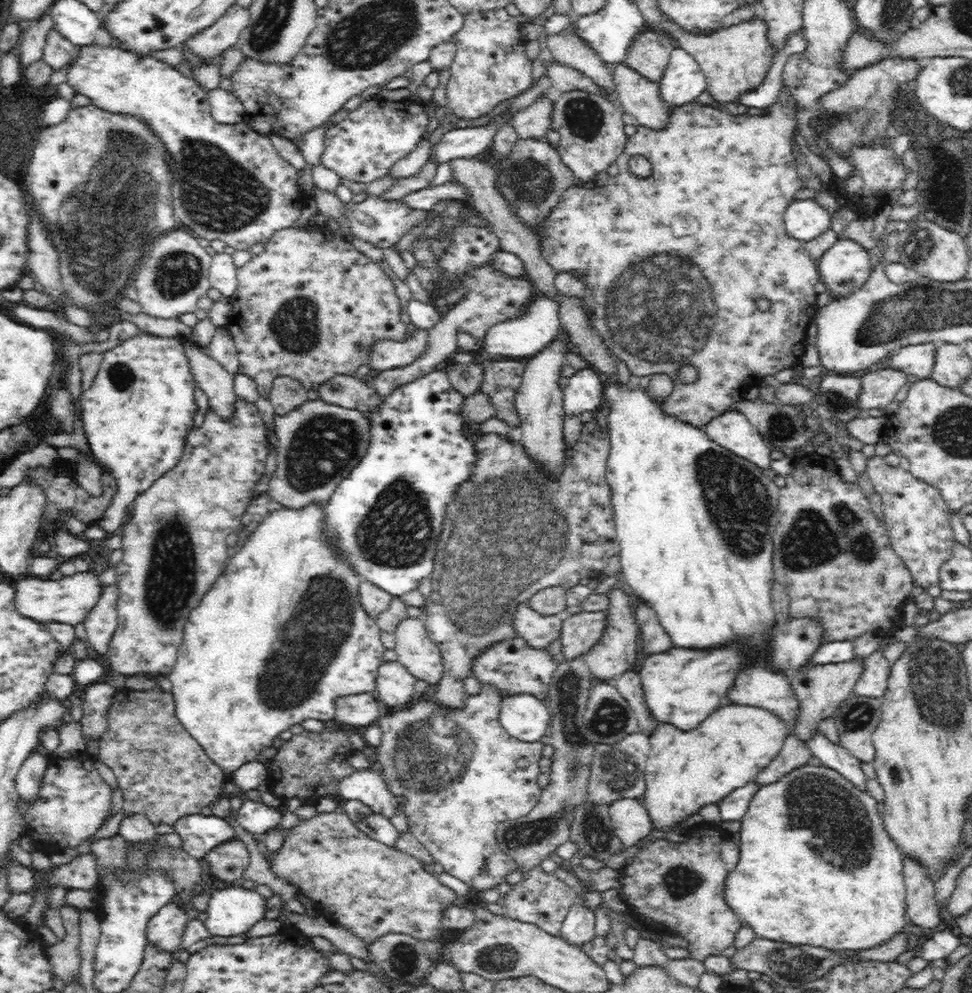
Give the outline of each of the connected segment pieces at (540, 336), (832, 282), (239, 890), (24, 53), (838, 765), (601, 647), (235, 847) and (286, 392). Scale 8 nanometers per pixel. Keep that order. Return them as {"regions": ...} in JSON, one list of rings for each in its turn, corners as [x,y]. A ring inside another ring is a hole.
{"regions":[[[[539,292],[537,298],[526,308],[526,312],[522,316],[518,316],[514,320],[506,320],[506,322],[494,326],[486,334],[486,338],[480,342],[480,349],[472,352],[472,363],[485,364],[490,360],[498,360],[499,358],[534,356],[544,350],[544,346],[550,346],[560,330],[558,305]]],[[[839,239],[816,262],[819,276],[835,298],[864,286],[872,270],[870,250],[849,239]]],[[[230,886],[210,896],[205,927],[212,936],[238,936],[264,918],[265,900],[255,889]]],[[[46,13],[38,21],[34,21],[28,32],[23,34],[15,50],[24,67],[43,58],[47,32],[53,28],[54,24],[53,19]]],[[[822,733],[808,744],[812,756],[820,758],[821,764],[828,769],[838,772],[844,779],[847,779],[856,789],[862,792],[868,790],[868,776],[864,774],[860,760],[850,755],[841,745],[834,745],[828,741]]],[[[614,586],[608,590],[608,608],[605,611],[605,629],[600,640],[593,646],[588,653],[582,655],[583,661],[589,666],[590,672],[594,677],[606,680],[632,671],[638,666],[638,638],[640,638],[640,625],[636,622],[634,610],[632,610],[632,596],[624,592],[620,586]]],[[[238,837],[216,846],[206,854],[205,859],[213,876],[226,883],[236,882],[242,878],[248,868],[249,852],[246,844]]],[[[278,376],[272,381],[268,397],[274,405],[275,413],[283,415],[304,404],[308,400],[308,391],[298,379]]]]}

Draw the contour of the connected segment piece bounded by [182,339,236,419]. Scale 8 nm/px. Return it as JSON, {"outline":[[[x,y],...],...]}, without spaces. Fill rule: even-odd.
{"outline":[[[183,339],[182,343],[183,353],[188,361],[188,367],[190,367],[196,386],[206,394],[209,407],[212,407],[224,419],[229,419],[236,398],[233,389],[234,376],[214,358],[211,358],[206,352],[206,348],[194,346]]]}

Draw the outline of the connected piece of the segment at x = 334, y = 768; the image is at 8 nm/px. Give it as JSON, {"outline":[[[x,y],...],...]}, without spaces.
{"outline":[[[331,723],[331,725],[335,726],[331,727],[330,733],[324,735],[316,735],[297,729],[286,736],[286,742],[278,749],[277,754],[266,762],[269,791],[273,795],[283,801],[293,797],[306,799],[313,796],[317,798],[338,796],[340,780],[354,772],[354,768],[349,763],[349,758],[355,754],[356,750],[352,749],[350,743],[348,743],[350,732],[344,729],[341,730],[334,723]]]}

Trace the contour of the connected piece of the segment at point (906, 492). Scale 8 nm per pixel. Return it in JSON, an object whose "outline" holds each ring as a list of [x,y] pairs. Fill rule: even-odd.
{"outline":[[[882,456],[866,459],[871,484],[882,500],[882,511],[889,528],[890,540],[896,553],[906,561],[916,586],[936,585],[940,565],[950,556],[954,532],[950,512],[940,493],[929,484],[914,478],[899,465],[891,465]]]}

